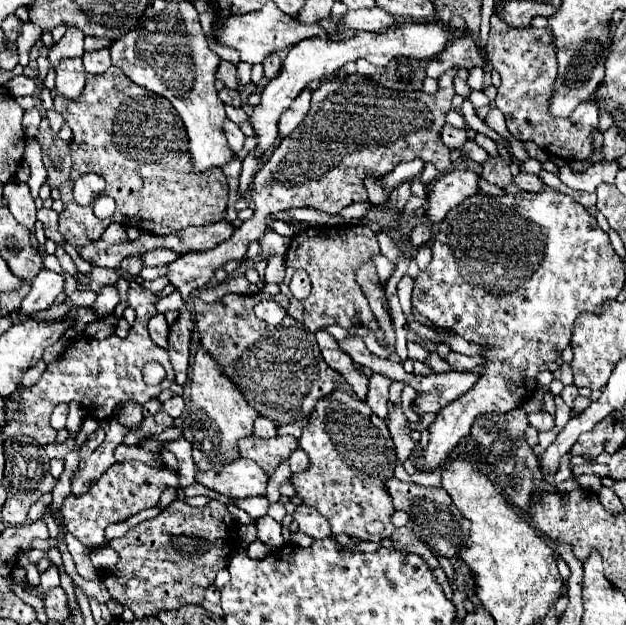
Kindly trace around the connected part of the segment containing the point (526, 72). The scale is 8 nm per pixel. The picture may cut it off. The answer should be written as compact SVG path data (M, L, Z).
M491 16L487 56L491 66L501 76L501 86L497 90L495 104L503 112L507 130L513 134L513 138L531 140L541 150L559 156L567 162L587 160L593 154L591 130L599 124L595 100L581 104L567 120L551 118L551 114L547 112L547 100L551 96L551 86L557 74L555 46L551 46L551 38L551 28L511 30L499 16Z

